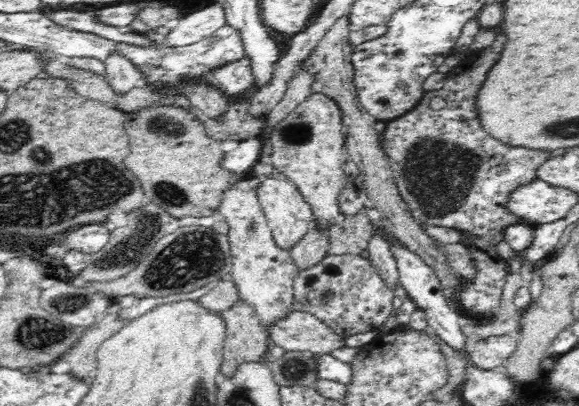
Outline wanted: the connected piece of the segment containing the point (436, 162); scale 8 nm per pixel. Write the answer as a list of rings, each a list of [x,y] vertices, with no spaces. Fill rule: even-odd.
[[[500,34],[496,42],[482,50],[482,52],[470,52],[460,60],[459,65],[452,68],[446,76],[446,83],[441,90],[425,92],[420,102],[404,114],[386,122],[386,128],[380,133],[381,145],[386,155],[389,156],[389,164],[393,170],[393,179],[396,189],[404,202],[409,206],[412,216],[420,221],[423,226],[439,226],[454,230],[467,232],[471,239],[464,244],[472,254],[472,262],[476,267],[476,274],[459,286],[457,299],[459,305],[465,312],[465,316],[478,316],[488,318],[495,316],[501,310],[502,292],[506,284],[508,263],[498,255],[496,246],[502,242],[504,229],[516,224],[524,224],[521,218],[506,210],[508,196],[522,184],[528,184],[536,180],[536,170],[548,160],[550,151],[530,150],[529,148],[514,148],[508,144],[498,141],[488,132],[484,131],[478,118],[475,106],[476,96],[486,80],[488,70],[500,60],[502,48],[504,48],[504,36]],[[432,98],[444,98],[447,103],[440,110],[430,108]]]

